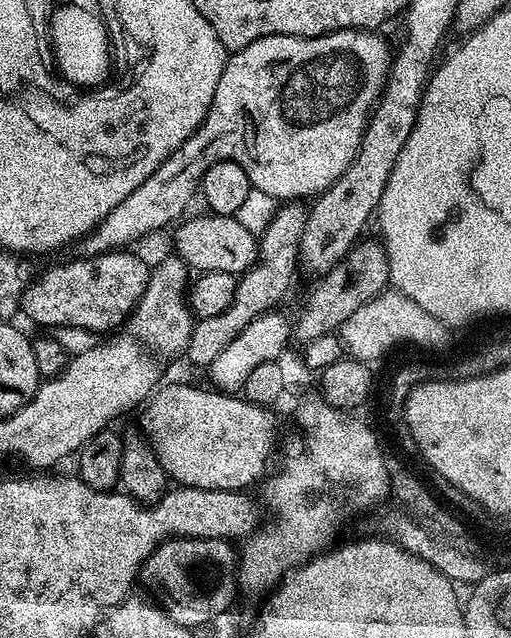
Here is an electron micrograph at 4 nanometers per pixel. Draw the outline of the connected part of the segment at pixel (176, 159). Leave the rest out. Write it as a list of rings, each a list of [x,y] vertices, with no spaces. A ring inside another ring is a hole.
[[[337,30],[322,38],[267,36],[247,44],[247,48],[232,51],[215,88],[215,96],[209,99],[209,111],[201,127],[188,135],[159,168],[147,174],[131,196],[115,204],[107,217],[80,239],[80,253],[85,256],[108,254],[132,247],[129,246],[132,242],[164,226],[172,227],[186,213],[185,205],[193,194],[195,198],[198,193],[207,168],[217,162],[239,164],[239,168],[247,172],[252,189],[267,192],[267,196],[278,200],[305,200],[308,194],[316,196],[329,189],[355,160],[365,125],[389,81],[391,46],[379,35],[371,30]]]

